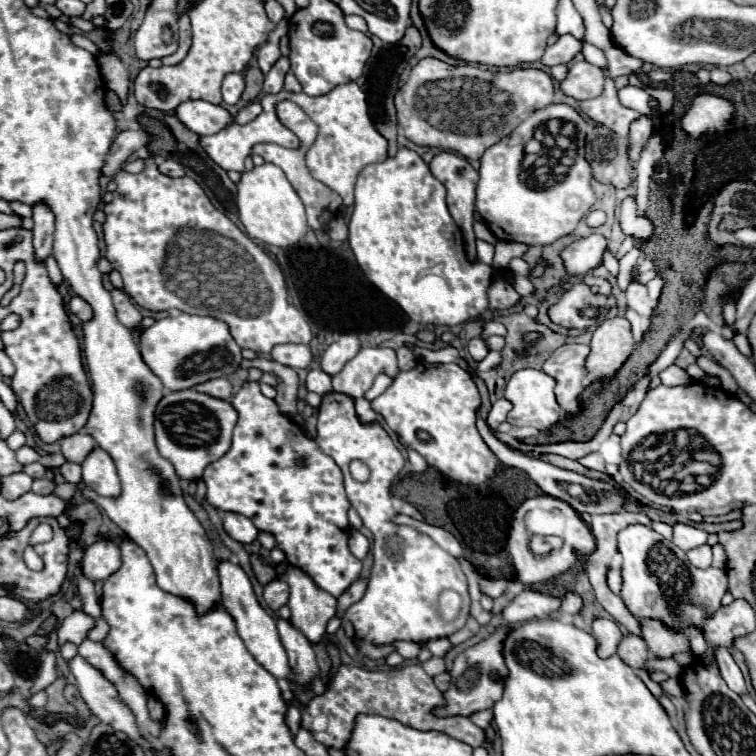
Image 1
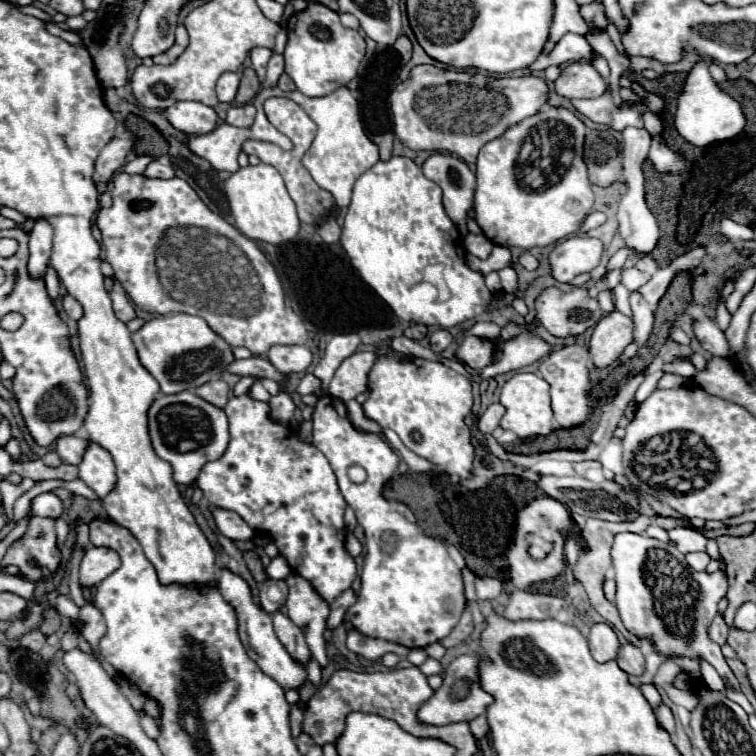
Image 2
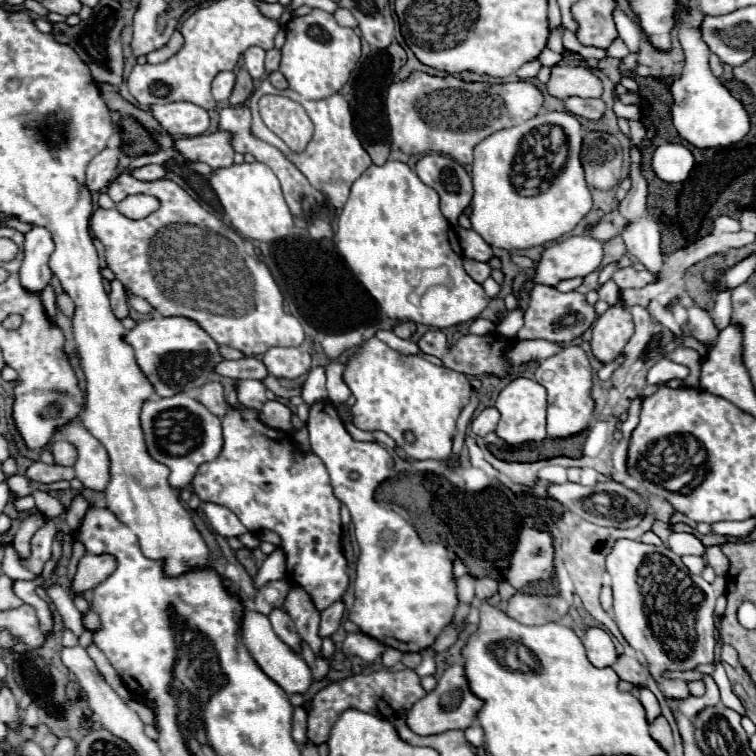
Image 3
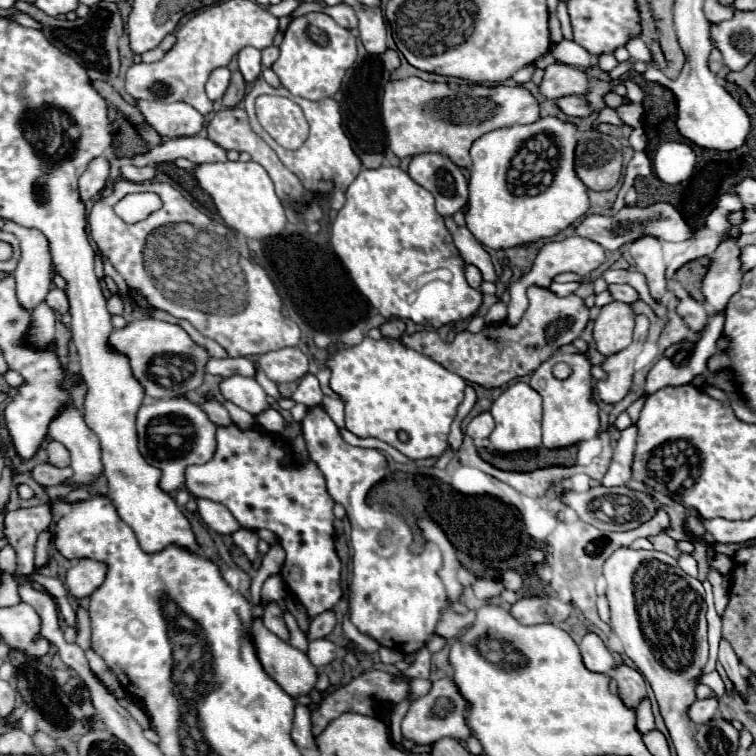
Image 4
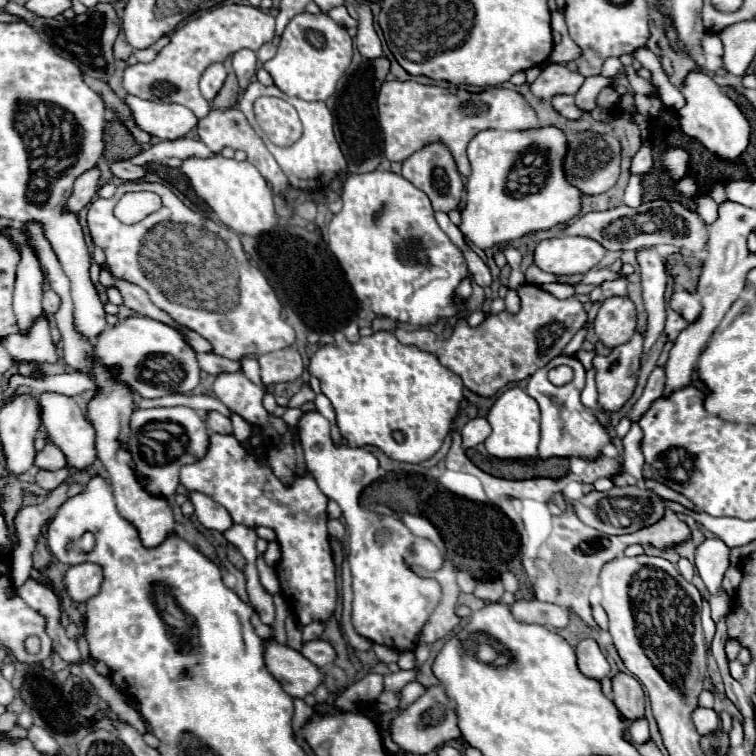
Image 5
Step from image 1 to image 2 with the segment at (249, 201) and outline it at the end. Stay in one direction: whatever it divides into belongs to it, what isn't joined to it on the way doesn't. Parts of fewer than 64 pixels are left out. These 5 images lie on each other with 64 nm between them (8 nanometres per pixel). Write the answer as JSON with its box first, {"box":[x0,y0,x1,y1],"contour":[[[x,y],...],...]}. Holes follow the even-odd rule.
{"box":[222,164,300,244],"contour":[[[256,164],[238,168],[222,182],[222,192],[228,200],[230,214],[234,216],[234,226],[250,240],[262,240],[270,244],[284,244],[292,240],[300,230],[300,220],[292,198],[286,192],[284,180],[278,170],[270,164]]]}

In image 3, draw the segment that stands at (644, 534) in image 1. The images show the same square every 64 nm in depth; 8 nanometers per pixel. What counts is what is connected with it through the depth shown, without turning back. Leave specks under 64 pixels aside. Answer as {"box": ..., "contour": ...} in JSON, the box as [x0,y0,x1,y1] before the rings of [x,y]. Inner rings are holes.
{"box":[606,540,726,700],"contour":[[[618,540],[606,558],[606,570],[612,576],[614,598],[614,622],[624,640],[644,656],[648,672],[654,676],[666,700],[684,700],[690,696],[688,684],[676,678],[664,678],[664,672],[694,670],[700,664],[712,662],[714,656],[714,602],[726,592],[726,578],[718,576],[714,584],[708,584],[702,576],[692,576],[682,564],[680,556],[664,546],[648,546],[636,540]]]}

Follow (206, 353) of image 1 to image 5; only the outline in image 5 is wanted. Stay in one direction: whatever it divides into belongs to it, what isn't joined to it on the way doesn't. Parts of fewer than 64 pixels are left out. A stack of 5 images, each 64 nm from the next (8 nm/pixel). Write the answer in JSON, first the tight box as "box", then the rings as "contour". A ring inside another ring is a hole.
{"box":[92,316,200,398],"contour":[[[128,316],[102,330],[96,340],[92,340],[92,346],[96,358],[110,370],[114,382],[128,386],[142,398],[186,394],[192,392],[200,382],[200,366],[194,350],[184,342],[178,330],[158,320],[146,316]]]}

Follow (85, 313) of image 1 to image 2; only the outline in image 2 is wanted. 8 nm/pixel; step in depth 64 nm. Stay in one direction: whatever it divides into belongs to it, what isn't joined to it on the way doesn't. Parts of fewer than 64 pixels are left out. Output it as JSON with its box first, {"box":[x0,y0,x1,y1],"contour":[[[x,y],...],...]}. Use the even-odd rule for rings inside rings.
{"box":[62,296,82,320],"contour":[[[64,296],[64,300],[62,300],[62,306],[64,306],[64,312],[72,318],[72,320],[78,320],[78,318],[82,318],[82,306],[80,306],[80,302],[76,302],[72,296]]]}

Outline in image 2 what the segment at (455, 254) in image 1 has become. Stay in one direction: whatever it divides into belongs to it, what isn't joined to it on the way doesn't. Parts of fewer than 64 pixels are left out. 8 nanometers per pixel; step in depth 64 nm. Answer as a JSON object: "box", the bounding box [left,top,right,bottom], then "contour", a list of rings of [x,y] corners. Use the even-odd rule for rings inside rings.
{"box":[340,156,492,328],"contour":[[[394,156],[388,162],[376,162],[376,164],[380,166],[372,166],[356,180],[352,200],[344,216],[340,246],[350,258],[350,264],[358,270],[360,278],[390,306],[394,316],[402,320],[418,322],[426,326],[438,326],[438,328],[452,328],[460,322],[480,316],[490,306],[492,294],[488,292],[484,278],[478,272],[470,270],[464,262],[462,238],[456,226],[452,224],[452,220],[444,212],[440,186],[428,180],[422,174],[420,166],[416,166],[414,160],[410,158]],[[428,266],[442,268],[446,292],[436,290],[434,286],[430,286],[432,290],[414,290],[414,286],[424,284],[424,270]]]}

